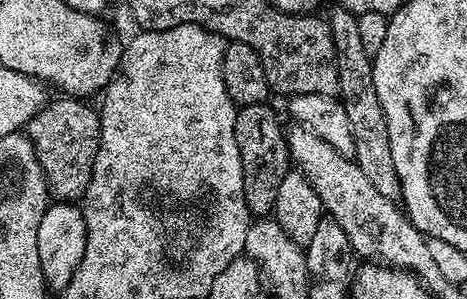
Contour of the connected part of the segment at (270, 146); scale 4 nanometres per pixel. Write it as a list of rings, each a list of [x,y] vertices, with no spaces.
[[[268,103],[239,106],[234,123],[234,139],[238,139],[238,155],[242,159],[242,191],[249,210],[256,215],[268,215],[275,210],[278,186],[290,172],[286,129],[280,126],[270,106]]]

